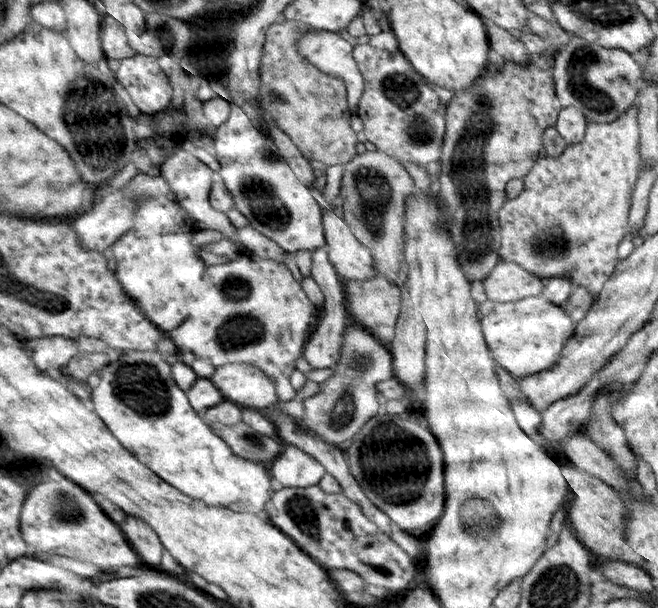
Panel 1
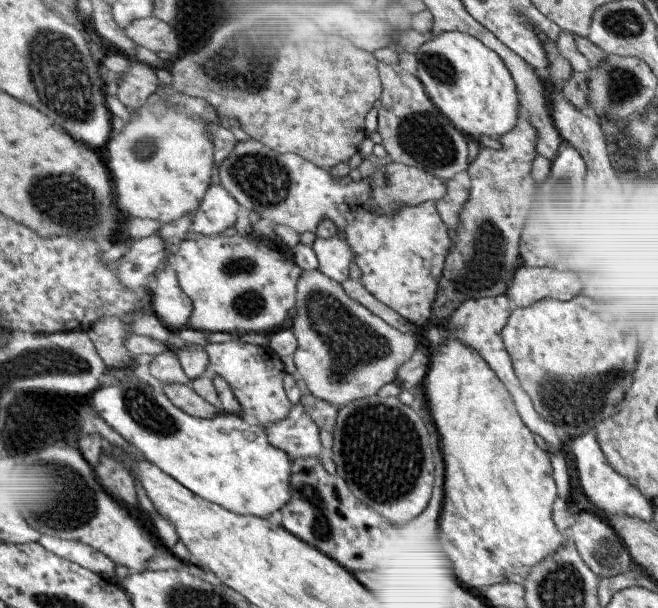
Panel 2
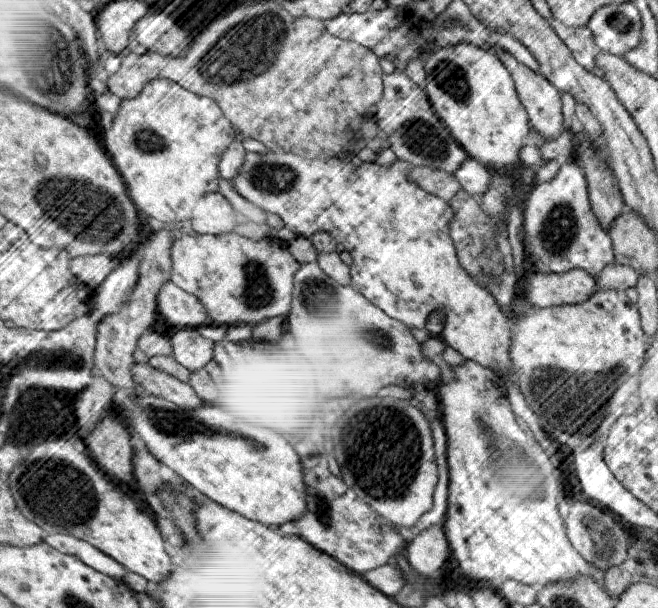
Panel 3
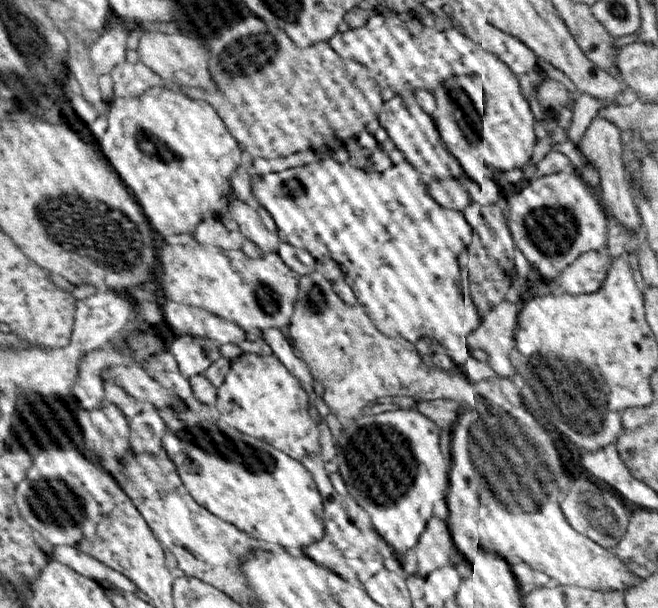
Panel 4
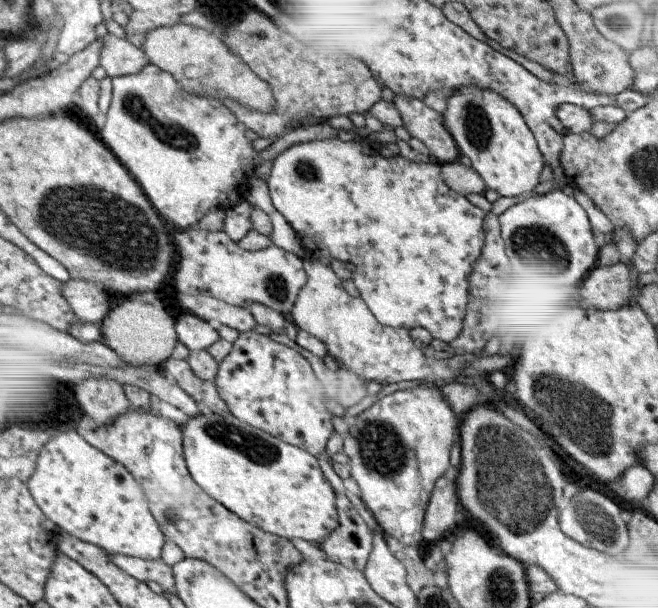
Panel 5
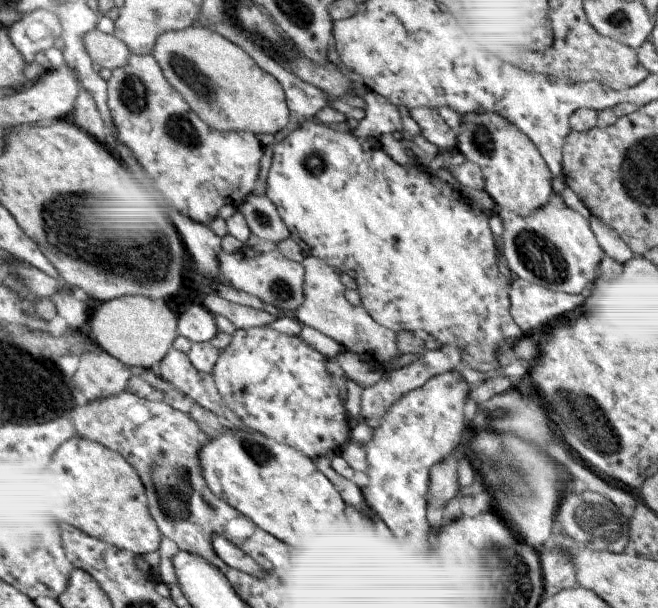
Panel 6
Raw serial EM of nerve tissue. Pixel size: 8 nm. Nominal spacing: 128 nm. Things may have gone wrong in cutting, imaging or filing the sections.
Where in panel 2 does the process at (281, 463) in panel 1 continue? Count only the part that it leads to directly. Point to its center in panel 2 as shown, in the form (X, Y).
(299, 435)

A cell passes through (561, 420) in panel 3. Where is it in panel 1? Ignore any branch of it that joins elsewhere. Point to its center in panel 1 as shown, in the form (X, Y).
(528, 337)

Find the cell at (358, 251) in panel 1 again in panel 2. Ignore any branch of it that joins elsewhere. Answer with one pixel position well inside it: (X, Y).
(336, 258)

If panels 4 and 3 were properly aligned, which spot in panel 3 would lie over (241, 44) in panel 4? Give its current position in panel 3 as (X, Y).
(242, 31)

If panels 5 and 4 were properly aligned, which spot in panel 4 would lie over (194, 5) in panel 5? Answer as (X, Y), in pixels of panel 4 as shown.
(193, 18)

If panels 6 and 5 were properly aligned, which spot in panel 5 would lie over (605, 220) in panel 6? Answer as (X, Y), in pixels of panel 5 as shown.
(605, 220)

